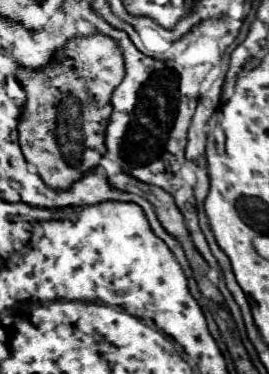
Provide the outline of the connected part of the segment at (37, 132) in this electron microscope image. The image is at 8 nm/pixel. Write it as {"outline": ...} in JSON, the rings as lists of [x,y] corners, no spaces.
{"outline":[[[99,33],[85,39],[81,37],[69,41],[59,53],[55,53],[51,63],[43,71],[21,69],[19,79],[27,93],[27,103],[19,121],[19,145],[27,163],[37,169],[47,187],[65,191],[65,187],[71,187],[73,183],[77,183],[77,179],[83,179],[99,165],[99,159],[105,153],[103,139],[111,115],[111,93],[123,81],[123,77],[125,67],[121,55],[117,53],[117,43]]]}

